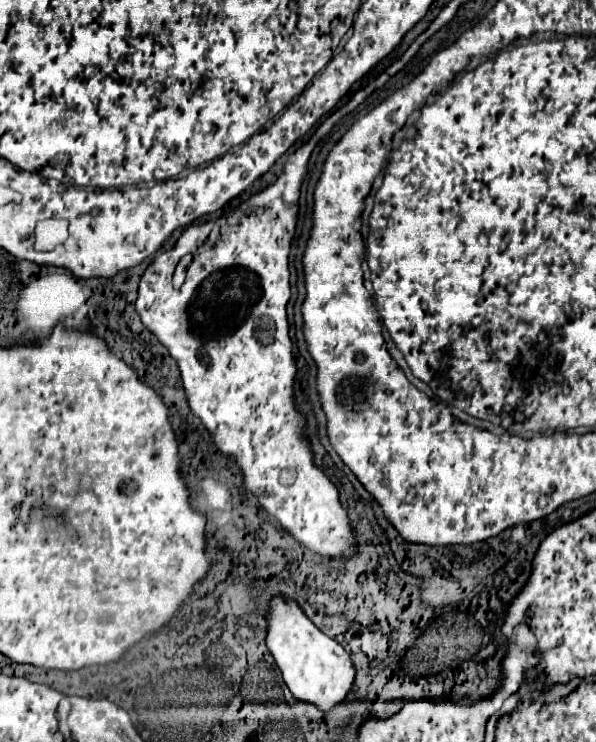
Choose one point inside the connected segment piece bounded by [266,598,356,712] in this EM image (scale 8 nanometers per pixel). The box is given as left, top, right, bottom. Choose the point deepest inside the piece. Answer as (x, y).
(317, 669)

